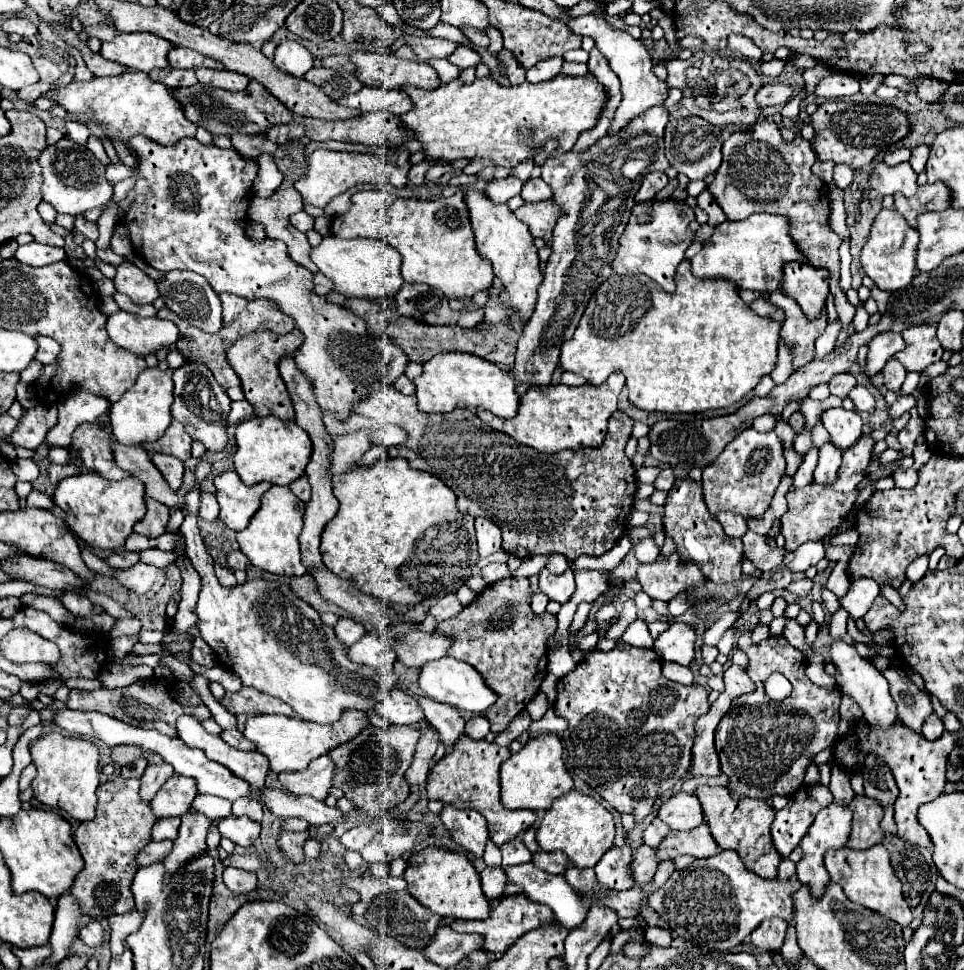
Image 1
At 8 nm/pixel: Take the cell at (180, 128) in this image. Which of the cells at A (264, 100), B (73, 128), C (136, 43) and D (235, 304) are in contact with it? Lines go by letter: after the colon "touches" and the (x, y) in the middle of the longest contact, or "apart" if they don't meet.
A: touches (183, 110)
B: touches (80, 123)
C: touches (140, 71)
D: apart

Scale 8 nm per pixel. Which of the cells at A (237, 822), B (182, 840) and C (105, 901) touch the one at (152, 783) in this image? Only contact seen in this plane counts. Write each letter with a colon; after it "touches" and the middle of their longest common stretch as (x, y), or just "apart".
A: apart
B: apart
C: touches (139, 795)

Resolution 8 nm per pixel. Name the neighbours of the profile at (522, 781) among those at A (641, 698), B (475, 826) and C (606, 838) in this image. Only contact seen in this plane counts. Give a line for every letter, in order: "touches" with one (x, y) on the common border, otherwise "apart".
A: touches (564, 755)
B: apart
C: touches (558, 797)

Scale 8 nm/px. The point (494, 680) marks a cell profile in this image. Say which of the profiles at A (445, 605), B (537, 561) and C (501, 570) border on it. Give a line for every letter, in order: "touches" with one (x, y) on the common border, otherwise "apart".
A: touches (452, 616)
B: touches (519, 577)
C: touches (498, 579)

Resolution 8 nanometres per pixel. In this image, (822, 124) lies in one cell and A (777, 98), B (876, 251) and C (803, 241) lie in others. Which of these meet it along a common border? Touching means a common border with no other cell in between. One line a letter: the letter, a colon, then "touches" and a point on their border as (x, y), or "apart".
A: apart
B: apart
C: touches (814, 151)

